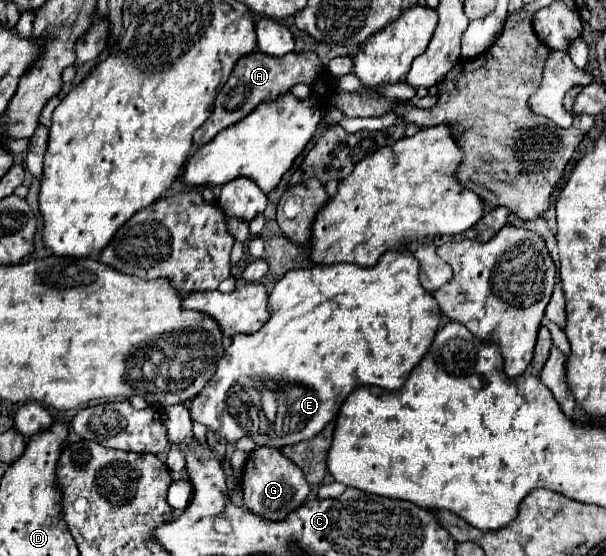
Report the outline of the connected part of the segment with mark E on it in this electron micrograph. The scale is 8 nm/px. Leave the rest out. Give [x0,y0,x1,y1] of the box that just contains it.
[190,244,442,448]

